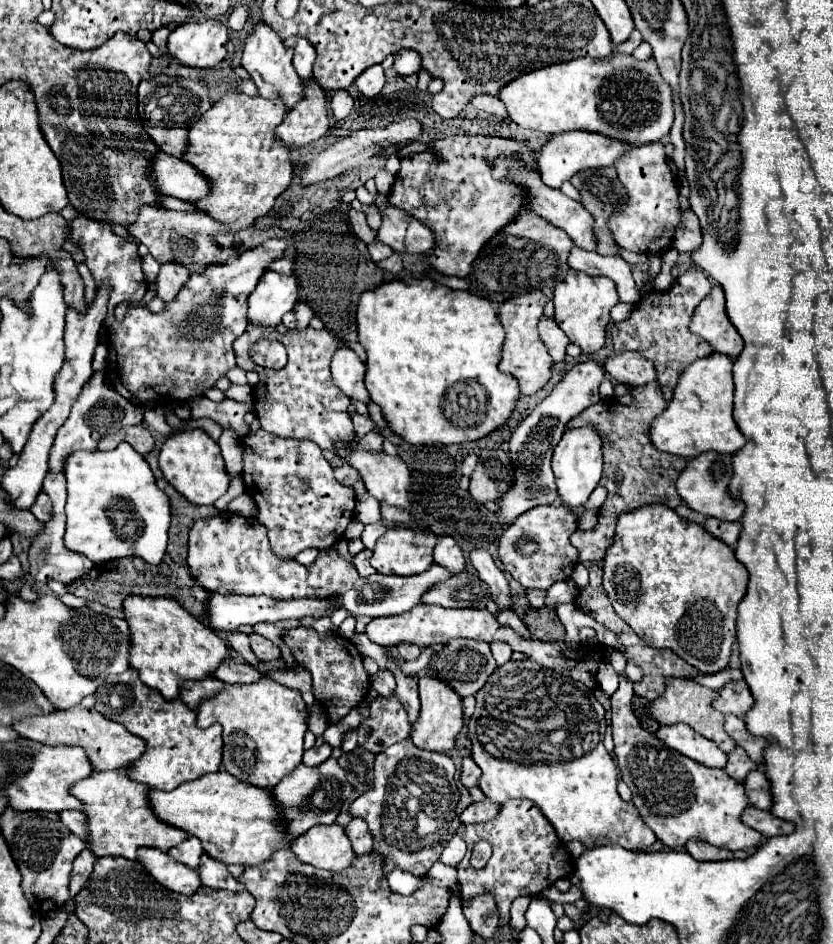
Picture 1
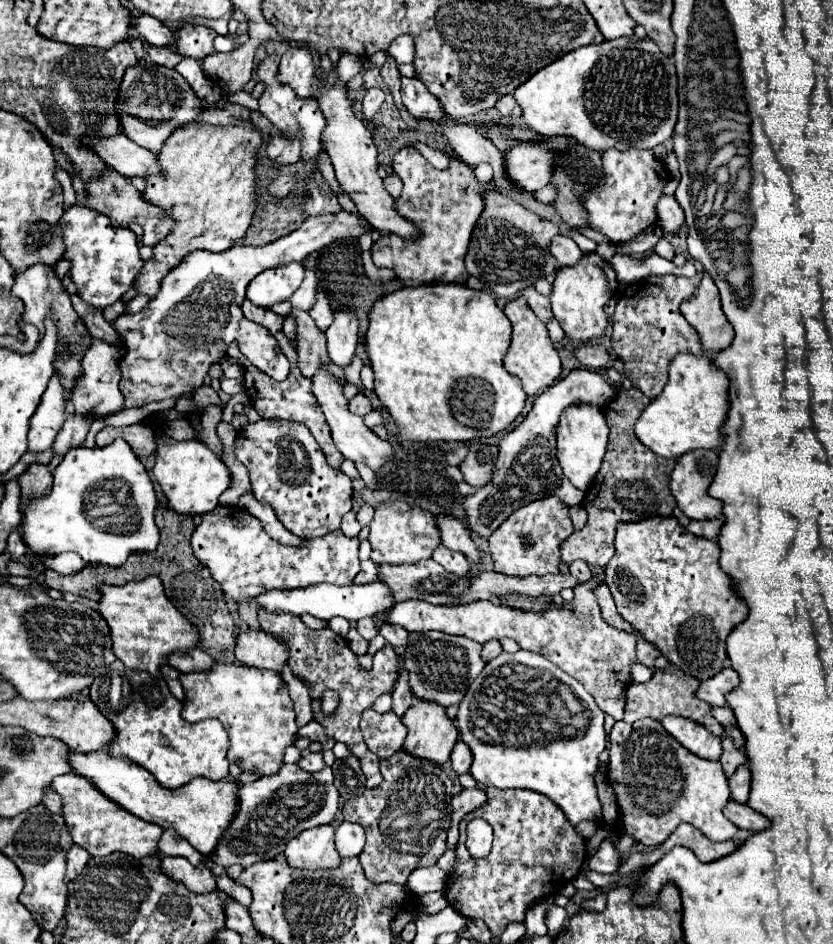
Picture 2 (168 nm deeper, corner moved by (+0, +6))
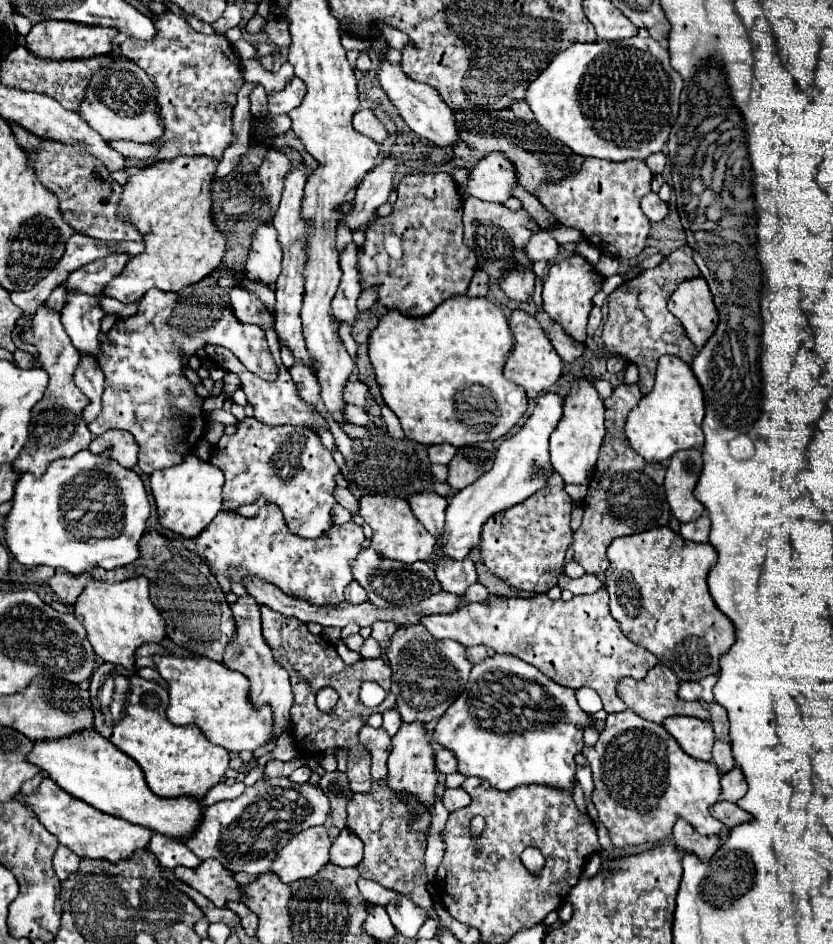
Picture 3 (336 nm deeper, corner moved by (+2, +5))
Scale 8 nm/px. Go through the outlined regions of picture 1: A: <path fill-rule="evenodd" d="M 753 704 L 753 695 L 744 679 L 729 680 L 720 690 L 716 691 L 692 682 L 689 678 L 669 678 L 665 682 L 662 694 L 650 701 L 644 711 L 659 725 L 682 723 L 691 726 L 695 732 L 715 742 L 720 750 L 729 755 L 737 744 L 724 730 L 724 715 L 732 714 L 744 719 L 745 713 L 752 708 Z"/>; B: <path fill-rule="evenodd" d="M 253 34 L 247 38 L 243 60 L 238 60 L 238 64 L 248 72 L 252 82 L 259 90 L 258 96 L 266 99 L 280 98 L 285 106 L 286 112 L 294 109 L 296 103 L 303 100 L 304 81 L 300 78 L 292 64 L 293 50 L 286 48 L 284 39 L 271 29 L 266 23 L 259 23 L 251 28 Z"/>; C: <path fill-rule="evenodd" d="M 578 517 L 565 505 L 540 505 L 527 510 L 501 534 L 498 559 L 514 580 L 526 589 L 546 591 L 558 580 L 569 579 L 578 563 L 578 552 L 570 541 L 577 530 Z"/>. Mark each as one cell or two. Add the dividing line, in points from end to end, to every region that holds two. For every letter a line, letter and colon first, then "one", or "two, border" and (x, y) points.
A: two, border (718, 691), (710, 705), (723, 715)
B: one
C: one

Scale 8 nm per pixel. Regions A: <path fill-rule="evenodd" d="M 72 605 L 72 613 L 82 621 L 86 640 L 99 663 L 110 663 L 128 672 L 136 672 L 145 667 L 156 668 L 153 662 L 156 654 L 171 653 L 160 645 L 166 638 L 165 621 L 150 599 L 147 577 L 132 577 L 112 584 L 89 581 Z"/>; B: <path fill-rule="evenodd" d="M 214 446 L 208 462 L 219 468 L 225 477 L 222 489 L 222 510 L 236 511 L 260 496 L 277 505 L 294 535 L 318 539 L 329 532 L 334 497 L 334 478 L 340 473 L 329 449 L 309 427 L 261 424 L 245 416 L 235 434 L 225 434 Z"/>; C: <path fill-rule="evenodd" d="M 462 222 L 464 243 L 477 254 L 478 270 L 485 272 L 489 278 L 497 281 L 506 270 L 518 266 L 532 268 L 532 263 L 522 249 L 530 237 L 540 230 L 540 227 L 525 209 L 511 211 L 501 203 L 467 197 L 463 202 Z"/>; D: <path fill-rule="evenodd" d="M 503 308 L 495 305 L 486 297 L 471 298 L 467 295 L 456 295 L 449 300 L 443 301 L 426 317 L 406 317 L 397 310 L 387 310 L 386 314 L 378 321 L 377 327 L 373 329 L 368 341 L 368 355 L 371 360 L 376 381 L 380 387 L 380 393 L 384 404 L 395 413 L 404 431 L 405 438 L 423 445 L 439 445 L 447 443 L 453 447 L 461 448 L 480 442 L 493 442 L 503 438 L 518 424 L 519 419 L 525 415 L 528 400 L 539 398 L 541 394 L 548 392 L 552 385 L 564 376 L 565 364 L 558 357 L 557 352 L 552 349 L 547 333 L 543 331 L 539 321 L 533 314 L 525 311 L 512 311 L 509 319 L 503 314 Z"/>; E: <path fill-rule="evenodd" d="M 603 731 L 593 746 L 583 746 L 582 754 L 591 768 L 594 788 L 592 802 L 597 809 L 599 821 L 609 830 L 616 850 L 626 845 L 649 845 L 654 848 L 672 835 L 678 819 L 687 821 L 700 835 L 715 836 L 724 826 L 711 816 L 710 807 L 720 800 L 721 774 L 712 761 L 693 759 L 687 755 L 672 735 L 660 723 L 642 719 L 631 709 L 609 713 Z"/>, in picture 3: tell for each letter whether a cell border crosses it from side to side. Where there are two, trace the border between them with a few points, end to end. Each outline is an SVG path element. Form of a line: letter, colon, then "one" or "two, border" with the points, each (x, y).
A: two, border (159, 644), (156, 642), (143, 643), (134, 651), (133, 664), (137, 670)
B: one
C: one
D: two, border (508, 319), (513, 343), (504, 362), (502, 374), (518, 384), (528, 399)
E: one

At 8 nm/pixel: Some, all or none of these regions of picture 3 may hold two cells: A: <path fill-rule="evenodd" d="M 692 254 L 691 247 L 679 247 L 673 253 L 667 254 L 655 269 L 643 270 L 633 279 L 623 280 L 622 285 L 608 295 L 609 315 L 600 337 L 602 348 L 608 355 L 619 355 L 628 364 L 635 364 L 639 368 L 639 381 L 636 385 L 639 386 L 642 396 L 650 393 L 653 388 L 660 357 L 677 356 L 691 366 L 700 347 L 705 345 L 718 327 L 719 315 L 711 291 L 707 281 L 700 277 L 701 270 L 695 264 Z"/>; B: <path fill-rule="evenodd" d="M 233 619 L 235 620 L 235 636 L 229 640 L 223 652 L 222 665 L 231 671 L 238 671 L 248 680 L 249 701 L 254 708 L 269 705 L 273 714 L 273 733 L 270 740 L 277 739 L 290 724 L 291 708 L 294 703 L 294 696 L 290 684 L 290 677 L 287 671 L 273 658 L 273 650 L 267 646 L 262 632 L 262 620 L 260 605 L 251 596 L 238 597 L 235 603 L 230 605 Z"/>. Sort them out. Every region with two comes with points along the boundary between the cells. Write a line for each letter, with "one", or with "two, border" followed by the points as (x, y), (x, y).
A: two, border (699, 276), (682, 280), (672, 291), (667, 302), (668, 310), (698, 349)
B: one

